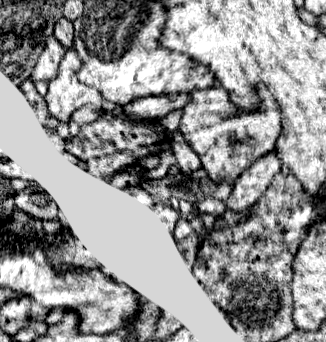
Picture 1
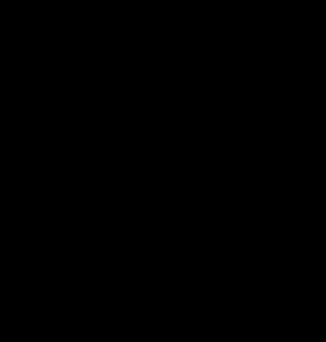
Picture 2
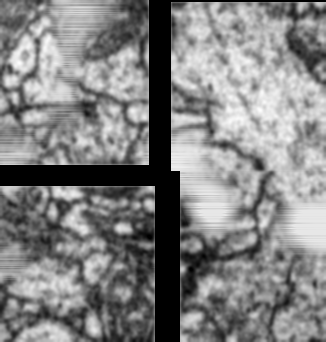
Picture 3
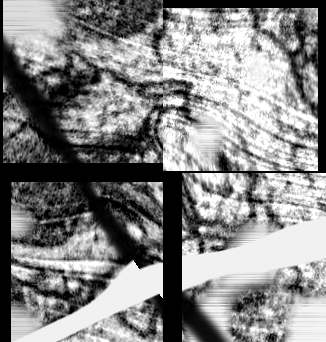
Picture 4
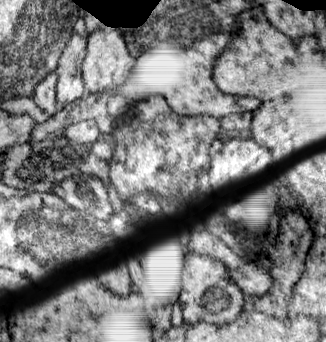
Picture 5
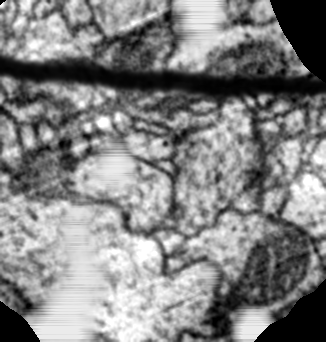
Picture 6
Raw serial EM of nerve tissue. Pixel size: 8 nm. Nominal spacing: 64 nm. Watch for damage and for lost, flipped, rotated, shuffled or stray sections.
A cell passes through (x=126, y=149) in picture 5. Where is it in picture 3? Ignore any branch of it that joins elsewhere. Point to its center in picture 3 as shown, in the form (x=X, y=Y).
(x=99, y=137)

